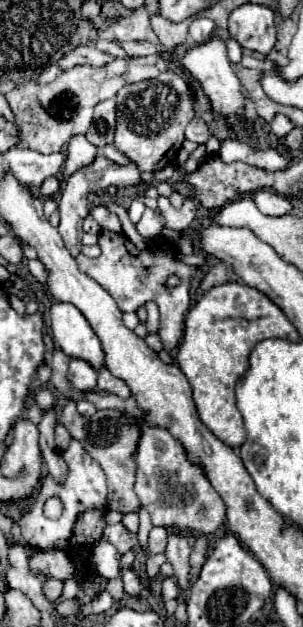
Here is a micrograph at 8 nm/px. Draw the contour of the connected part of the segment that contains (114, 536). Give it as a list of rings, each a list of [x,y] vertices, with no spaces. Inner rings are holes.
[[[122,522],[112,524],[112,526],[106,526],[106,528],[104,528],[104,538],[110,540],[110,542],[118,548],[120,554],[124,554],[126,550],[130,550],[130,548],[134,546],[132,536],[130,536],[130,532],[126,530],[126,526],[124,526]]]

